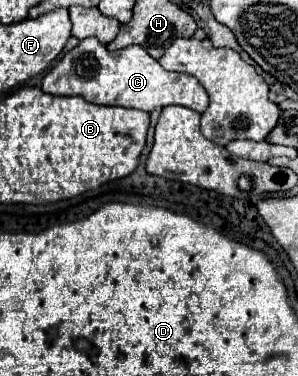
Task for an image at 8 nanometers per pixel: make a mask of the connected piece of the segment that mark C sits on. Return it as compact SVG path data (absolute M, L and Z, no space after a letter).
M97 38L81 40L71 52L67 52L55 68L51 68L41 84L43 92L55 96L83 96L87 102L103 106L127 106L151 112L169 104L187 106L195 112L205 112L209 96L201 82L191 74L167 72L145 48L127 46L117 52L109 52Z

